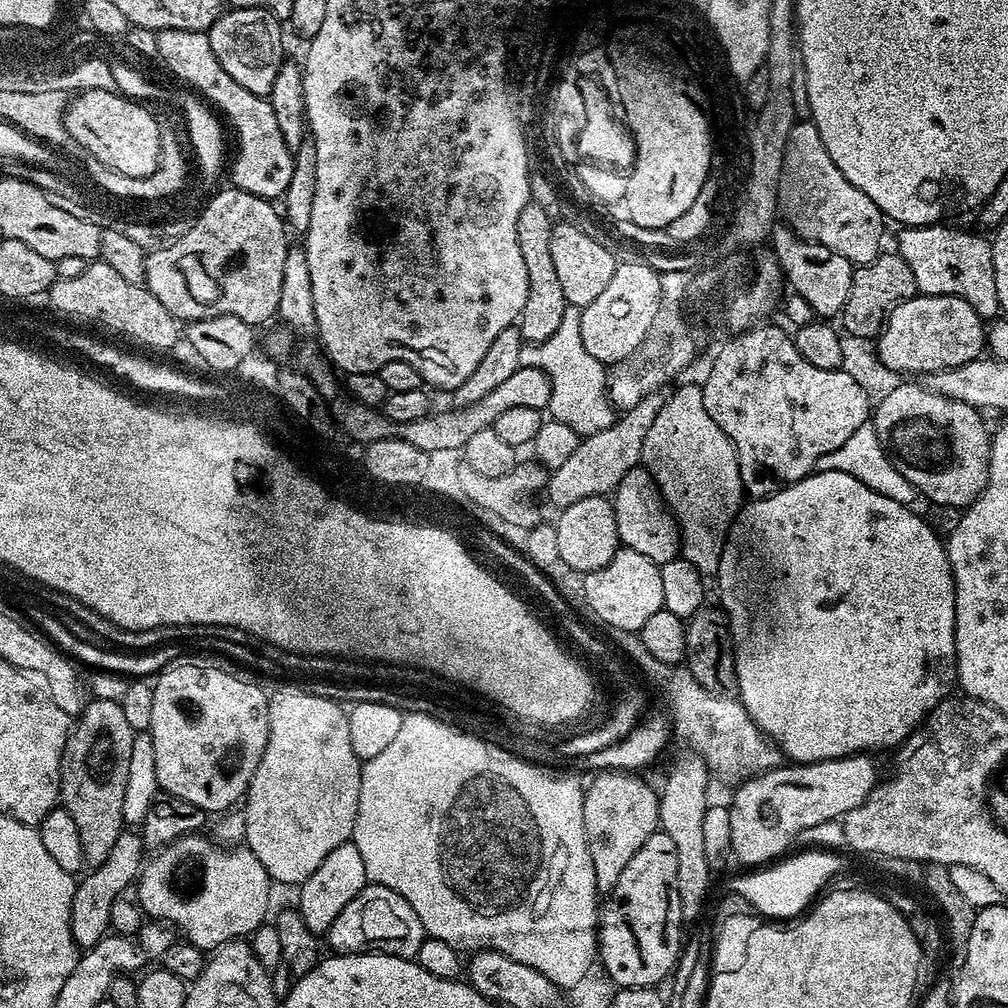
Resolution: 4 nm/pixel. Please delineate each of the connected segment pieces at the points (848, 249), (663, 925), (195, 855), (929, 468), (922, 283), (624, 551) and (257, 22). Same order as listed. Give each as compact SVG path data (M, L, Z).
M810 120L798 122L790 132L777 203L783 219L796 235L842 254L854 266L869 264L883 253L884 213L834 164L820 132Z
M657 830L654 834L650 834L650 838L646 838L646 842L642 844L642 850L638 850L638 854L634 854L634 858L630 860L626 870L622 870L622 874L618 876L618 886L614 886L612 892L607 893L605 902L598 912L598 964L604 967L603 975L611 980L617 989L646 987L656 988L660 983L667 981L672 973L676 971L676 963L680 960L681 951L686 943L684 937L684 927L686 921L682 914L682 898L678 898L678 849L674 847L674 841L670 839L670 834L666 834L662 830Z
M193 834L178 838L173 844L168 844L167 847L159 849L153 856L156 857L154 857L153 860L151 857L140 870L139 877L134 885L134 893L136 892L137 896L135 896L135 899L138 901L140 910L144 913L145 917L171 926L179 935L181 932L181 934L184 935L181 937L183 937L187 943L198 946L201 950L215 950L221 948L222 945L228 943L229 940L251 937L252 933L269 919L268 899L272 896L273 885L268 879L266 866L262 866L262 862L258 862L258 858L254 858L254 854L246 846L221 846L215 839L209 838L209 840L207 840L204 834Z
M901 382L879 401L878 416L879 412L881 422L892 428L886 432L886 440L899 467L924 500L963 510L983 494L988 484L992 438L980 417L981 409L931 392L923 383Z
M947 223L923 224L921 228L901 227L900 257L914 270L914 282L925 296L953 296L974 306L981 318L1001 315L998 282L994 276L992 240L983 240L976 232L947 228Z
M623 546L616 549L614 558L593 572L584 573L587 611L593 612L609 629L617 628L639 633L653 614L664 611L660 565L650 558Z
M234 8L221 11L220 17L209 26L207 34L214 58L250 94L267 97L282 62L280 57L281 21L264 8Z

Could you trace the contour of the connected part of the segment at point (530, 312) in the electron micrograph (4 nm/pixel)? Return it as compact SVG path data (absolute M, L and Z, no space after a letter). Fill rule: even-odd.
M529 202L518 214L518 250L522 254L522 263L526 265L528 279L528 297L526 306L520 312L518 327L522 338L529 344L541 344L562 323L562 314L569 308L566 294L562 294L562 286L554 261L550 255L550 234L554 221L542 210L542 206Z

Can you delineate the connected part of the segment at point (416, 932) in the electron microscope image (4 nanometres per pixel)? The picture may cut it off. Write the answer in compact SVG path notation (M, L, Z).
M369 882L358 894L358 898L346 905L342 914L334 918L327 930L326 939L333 953L342 956L353 956L363 952L381 952L391 956L400 956L411 960L418 954L418 946L426 939L422 922L418 922L418 914L402 898L402 894L394 894L381 884Z

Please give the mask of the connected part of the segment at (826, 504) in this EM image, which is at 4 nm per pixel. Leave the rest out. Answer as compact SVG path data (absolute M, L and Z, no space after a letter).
M838 470L829 472L815 471L811 476L800 480L796 484L781 487L780 492L773 496L764 496L761 500L756 500L752 505L747 505L746 511L735 521L734 531L729 535L722 554L722 562L718 566L715 579L720 580L720 601L719 607L725 616L728 617L728 629L732 635L732 653L736 663L736 690L738 699L750 714L750 718L764 735L772 741L785 757L789 756L789 761L798 764L817 764L823 760L841 760L844 756L859 756L861 754L877 754L883 748L899 749L909 736L913 735L927 721L928 713L949 695L948 692L957 683L956 675L956 587L952 581L952 567L948 565L948 549L945 541L929 526L927 519L920 516L909 505L896 502L884 494L876 493L869 486L864 485L858 478L851 477L850 474L840 473Z

